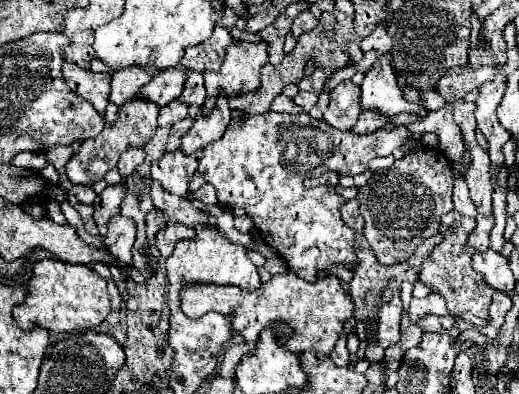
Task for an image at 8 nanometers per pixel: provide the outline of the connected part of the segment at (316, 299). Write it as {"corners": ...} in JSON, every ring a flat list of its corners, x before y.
{"corners":[[285,271,281,275,273,275,253,293,241,291,235,285,187,285,181,293,181,309,191,319,201,317,207,311,217,311,221,315,229,315,233,311,233,329,251,343,259,339,259,331,263,327,283,319,295,331,293,337,281,341,285,349,295,353,317,351,329,355,343,331,343,325,353,317,353,299,335,275,325,275,315,283,307,283,293,271]]}

